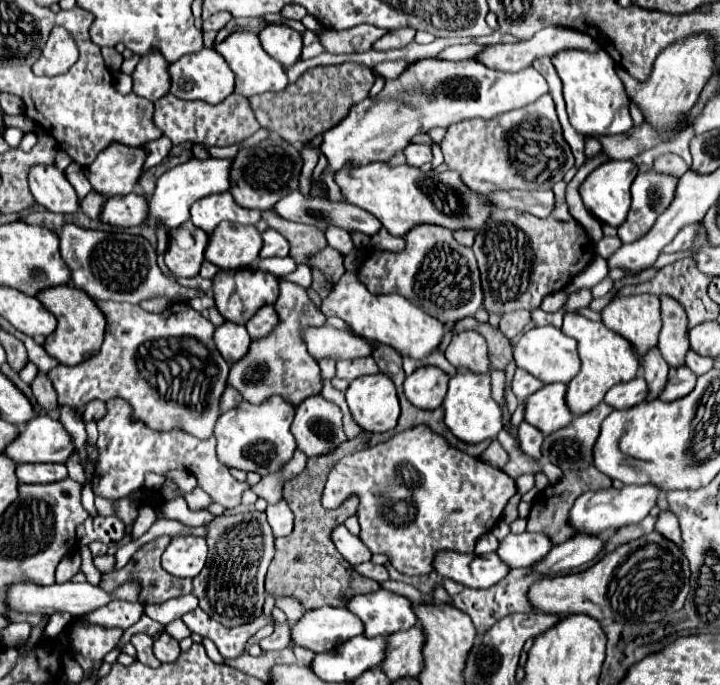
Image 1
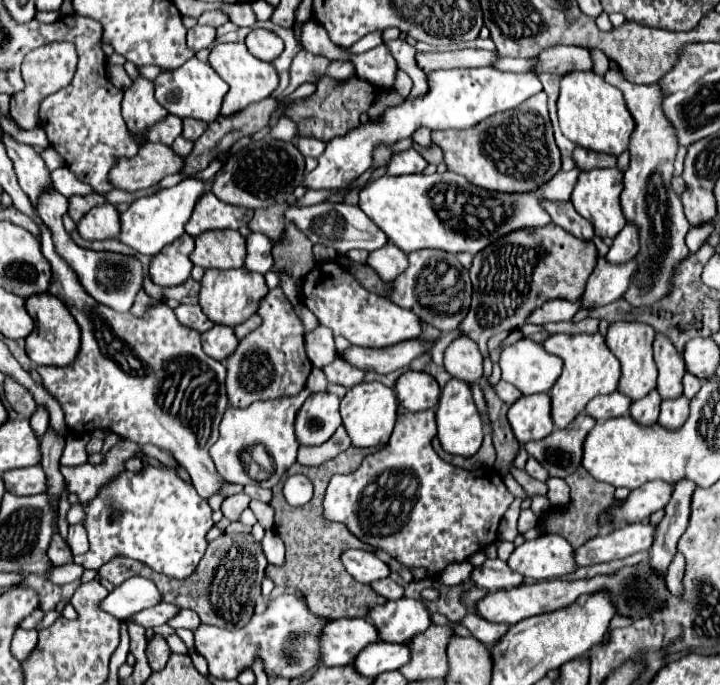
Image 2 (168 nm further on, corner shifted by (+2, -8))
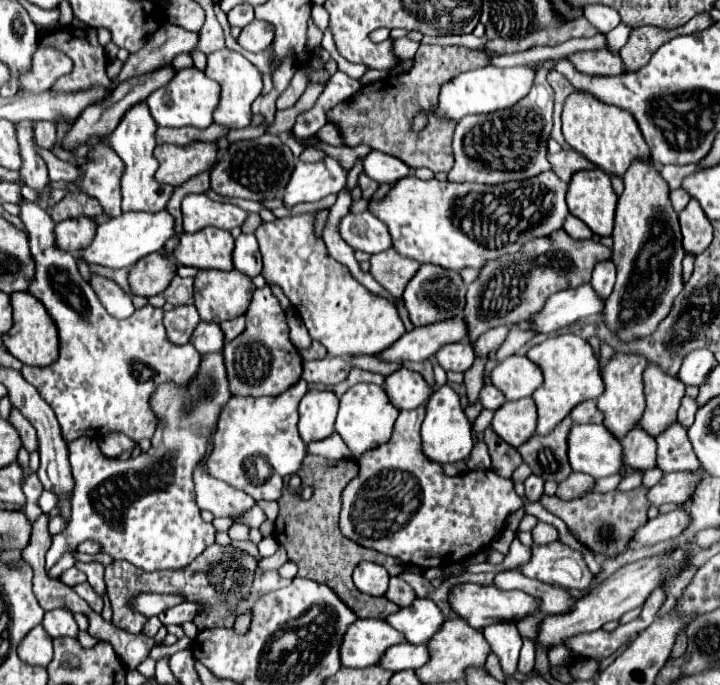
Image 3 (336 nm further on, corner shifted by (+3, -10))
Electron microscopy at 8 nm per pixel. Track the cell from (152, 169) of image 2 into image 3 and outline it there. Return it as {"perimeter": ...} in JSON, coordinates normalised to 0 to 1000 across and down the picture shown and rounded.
{"perimeter":[[[269,206],[264,212],[219,212],[214,229],[222,238],[217,250],[217,264],[247,273],[264,258],[286,250],[300,235],[300,209]]]}

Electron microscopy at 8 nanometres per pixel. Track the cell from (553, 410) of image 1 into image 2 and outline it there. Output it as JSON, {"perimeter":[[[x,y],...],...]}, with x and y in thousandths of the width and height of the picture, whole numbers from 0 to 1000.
{"perimeter":[[[760,574],[721,580],[704,600],[707,620],[721,647],[746,644],[768,629],[765,585]]]}

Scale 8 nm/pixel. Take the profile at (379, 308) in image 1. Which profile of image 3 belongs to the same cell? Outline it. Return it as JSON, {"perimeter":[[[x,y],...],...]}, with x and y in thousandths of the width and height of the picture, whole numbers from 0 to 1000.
{"perimeter":[[[425,311],[364,326],[358,331],[353,343],[361,355],[367,381],[364,401],[372,416],[383,413],[392,419],[394,431],[414,451],[431,492],[444,498],[456,509],[456,518],[525,518],[553,498],[564,486],[564,477],[544,439],[511,425],[489,404],[483,390],[456,372],[450,352],[439,349],[433,340],[433,320],[436,314]]]}

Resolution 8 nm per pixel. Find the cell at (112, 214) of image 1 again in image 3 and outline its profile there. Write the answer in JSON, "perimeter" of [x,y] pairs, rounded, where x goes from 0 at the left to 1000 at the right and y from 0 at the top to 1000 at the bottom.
{"perimeter":[[[94,320],[92,326],[81,326],[81,361],[97,369],[117,366],[128,355],[133,331],[131,320]]]}

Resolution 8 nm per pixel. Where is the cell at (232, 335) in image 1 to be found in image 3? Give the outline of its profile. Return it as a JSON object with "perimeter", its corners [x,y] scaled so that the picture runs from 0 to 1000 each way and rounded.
{"perimeter":[[[281,469],[281,472],[272,477],[269,492],[264,495],[264,501],[272,507],[272,512],[275,512],[278,518],[306,515],[306,512],[311,509],[311,489],[308,489],[306,474]]]}

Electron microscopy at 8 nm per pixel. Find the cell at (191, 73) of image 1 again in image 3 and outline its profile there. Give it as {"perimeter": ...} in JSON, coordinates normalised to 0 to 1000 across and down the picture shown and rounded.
{"perimeter":[[[258,98],[258,101],[250,101],[233,124],[228,124],[225,130],[217,130],[203,145],[203,150],[219,182],[228,182],[228,185],[267,182],[275,188],[286,188],[289,182],[294,182],[294,165],[306,150],[306,127],[303,121],[292,118],[283,109],[283,104],[275,104],[272,98]]]}

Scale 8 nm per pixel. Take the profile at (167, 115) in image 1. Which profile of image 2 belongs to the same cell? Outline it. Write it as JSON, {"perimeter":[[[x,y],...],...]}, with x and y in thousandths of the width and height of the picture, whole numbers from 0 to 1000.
{"perimeter":[[[254,174],[254,200],[274,206],[288,188],[288,180],[282,177],[271,177],[271,174]]]}

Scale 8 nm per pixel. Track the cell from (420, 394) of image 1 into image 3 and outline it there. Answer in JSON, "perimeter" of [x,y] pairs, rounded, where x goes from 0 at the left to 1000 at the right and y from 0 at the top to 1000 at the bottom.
{"perimeter":[[[556,539],[544,547],[539,547],[533,568],[536,568],[542,585],[556,600],[581,597],[583,591],[589,591],[597,582],[597,577],[603,577],[600,562],[583,545],[575,545],[569,539]]]}

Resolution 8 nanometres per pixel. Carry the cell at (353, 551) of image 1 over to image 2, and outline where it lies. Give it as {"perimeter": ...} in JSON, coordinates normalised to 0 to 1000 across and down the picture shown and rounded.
{"perimeter":[[[485,801],[474,810],[479,831],[485,834],[485,839],[507,854],[515,854],[524,845],[535,845],[540,842],[540,828],[521,810],[521,807],[510,807],[510,804],[499,804],[499,801]]]}

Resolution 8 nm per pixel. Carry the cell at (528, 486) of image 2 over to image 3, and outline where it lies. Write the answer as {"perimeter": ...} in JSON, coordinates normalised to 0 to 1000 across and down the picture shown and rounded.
{"perimeter":[[[886,711],[872,720],[861,717],[844,717],[844,720],[819,720],[811,723],[808,728],[794,728],[794,731],[781,731],[772,723],[758,723],[753,720],[750,734],[769,752],[775,752],[789,772],[825,807],[836,807],[842,813],[847,810],[861,810],[872,801],[872,793],[886,769],[892,769],[900,755],[900,740],[897,734],[897,714]]]}

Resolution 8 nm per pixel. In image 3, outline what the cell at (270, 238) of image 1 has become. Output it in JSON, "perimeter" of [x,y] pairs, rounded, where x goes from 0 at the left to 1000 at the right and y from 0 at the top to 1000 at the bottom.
{"perimeter":[[[333,343],[325,361],[325,393],[336,396],[344,404],[364,399],[364,372],[353,343]]]}

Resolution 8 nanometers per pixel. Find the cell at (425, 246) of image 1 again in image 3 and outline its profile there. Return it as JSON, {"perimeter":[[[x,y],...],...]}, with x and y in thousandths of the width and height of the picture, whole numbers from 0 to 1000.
{"perimeter":[[[589,384],[581,399],[569,407],[561,425],[561,445],[569,457],[569,469],[578,477],[600,474],[614,466],[639,463],[647,445],[647,413],[642,410],[636,396],[619,396],[617,390],[606,390],[600,384]]]}

